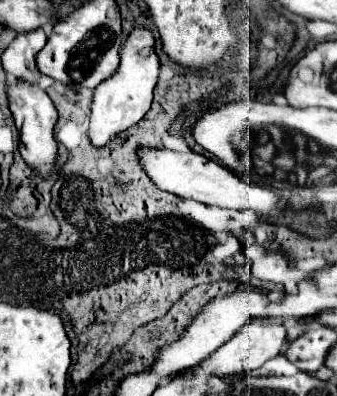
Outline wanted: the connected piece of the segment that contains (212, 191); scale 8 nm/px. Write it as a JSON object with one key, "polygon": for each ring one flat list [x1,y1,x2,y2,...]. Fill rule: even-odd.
{"polygon":[[140,148,138,158,140,158,140,164,146,170,146,174,152,178,152,182,160,190,176,194,180,198,190,198,190,200,196,200,202,204,214,204,220,208,230,208,230,210,254,210,258,216,266,216,266,218,274,218,274,220,278,220,280,216,284,216,290,210,290,206,284,204,282,196,276,190,262,188,258,184,248,184,206,156,194,154,194,152,182,154,182,152,174,152,174,150,166,150,166,148,162,148,162,150]]}

